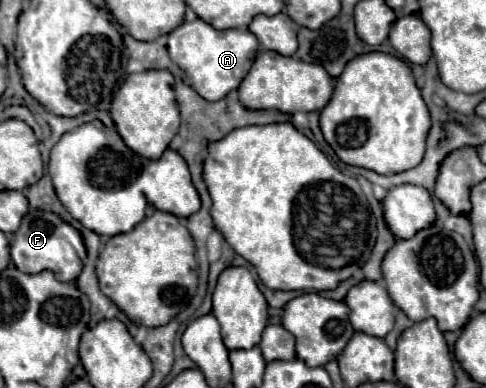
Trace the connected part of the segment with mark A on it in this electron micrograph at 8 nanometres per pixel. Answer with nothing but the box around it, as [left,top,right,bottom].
[168,18,258,100]

